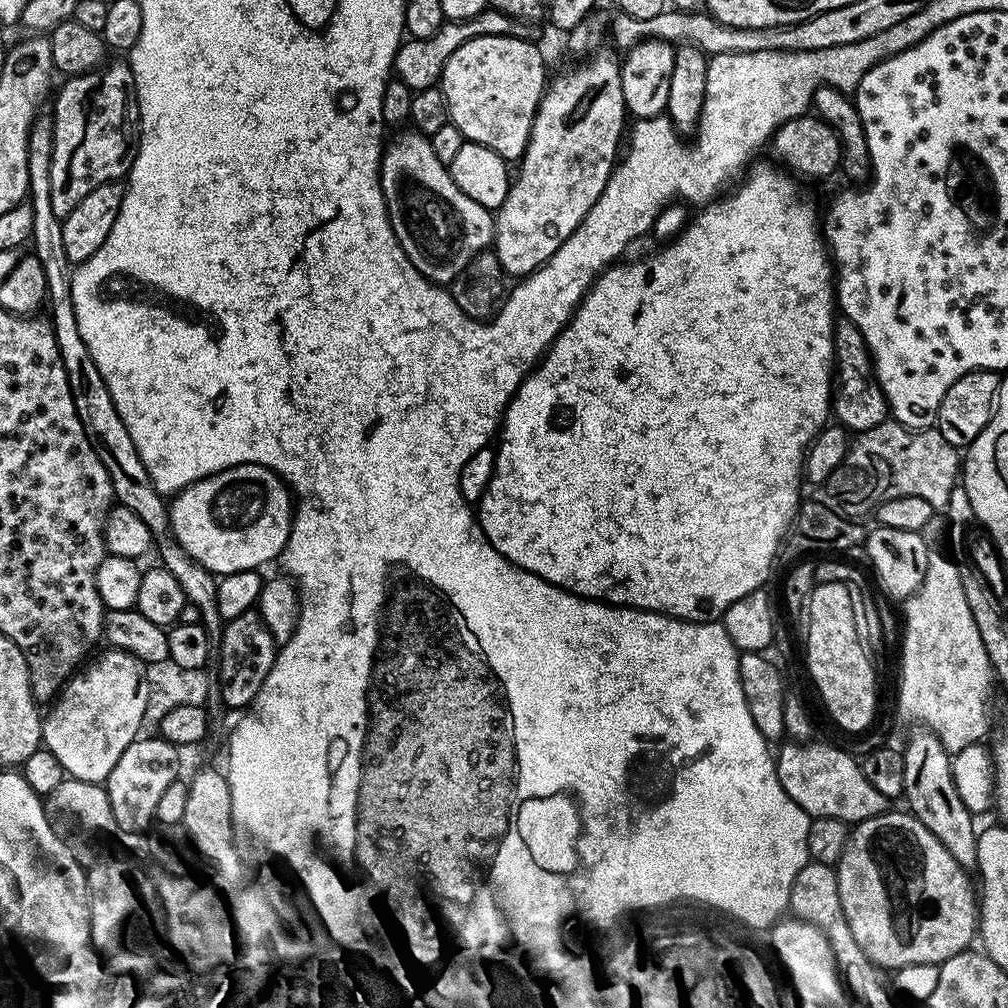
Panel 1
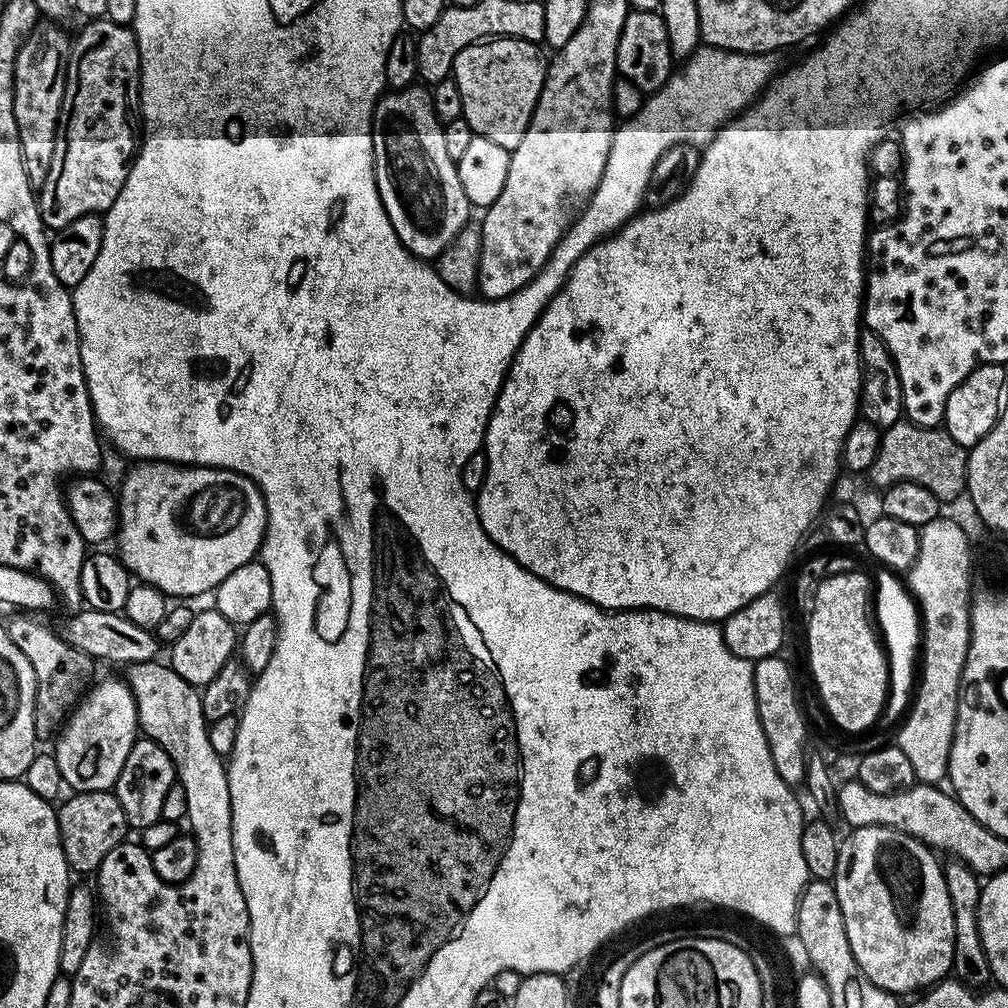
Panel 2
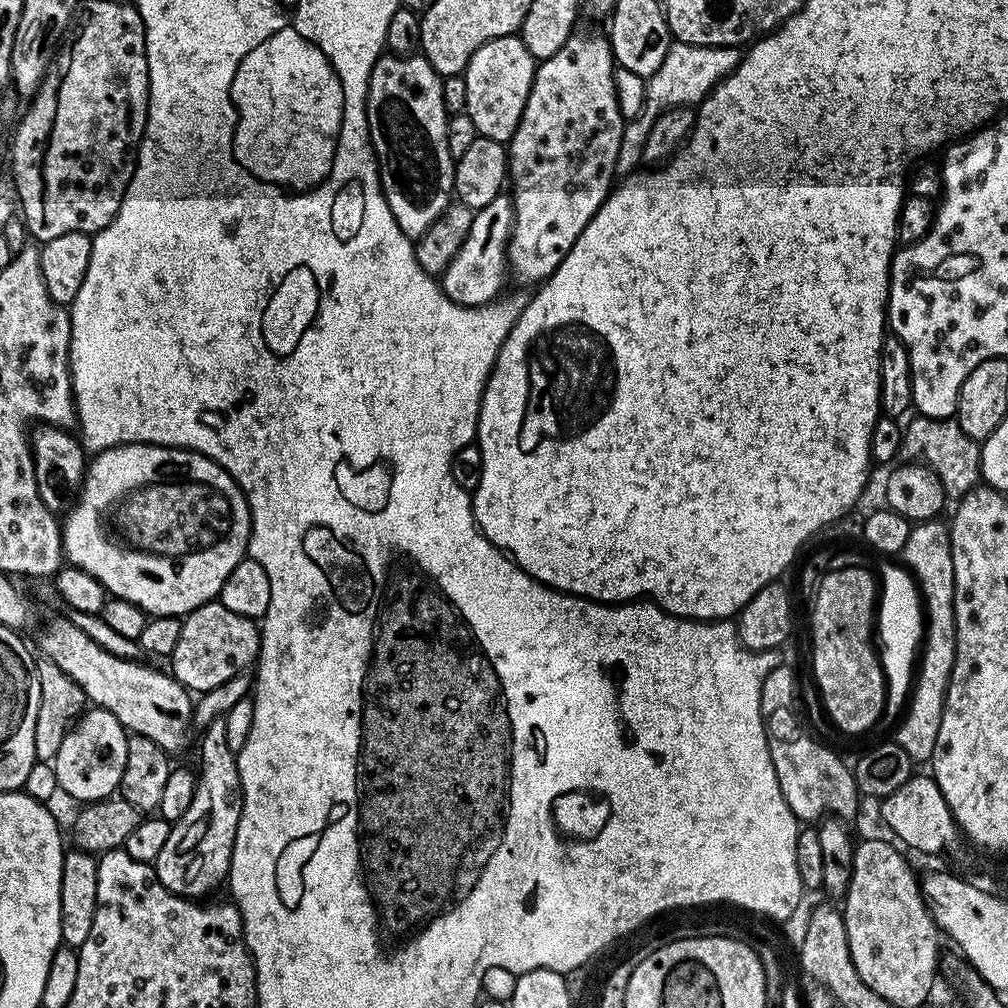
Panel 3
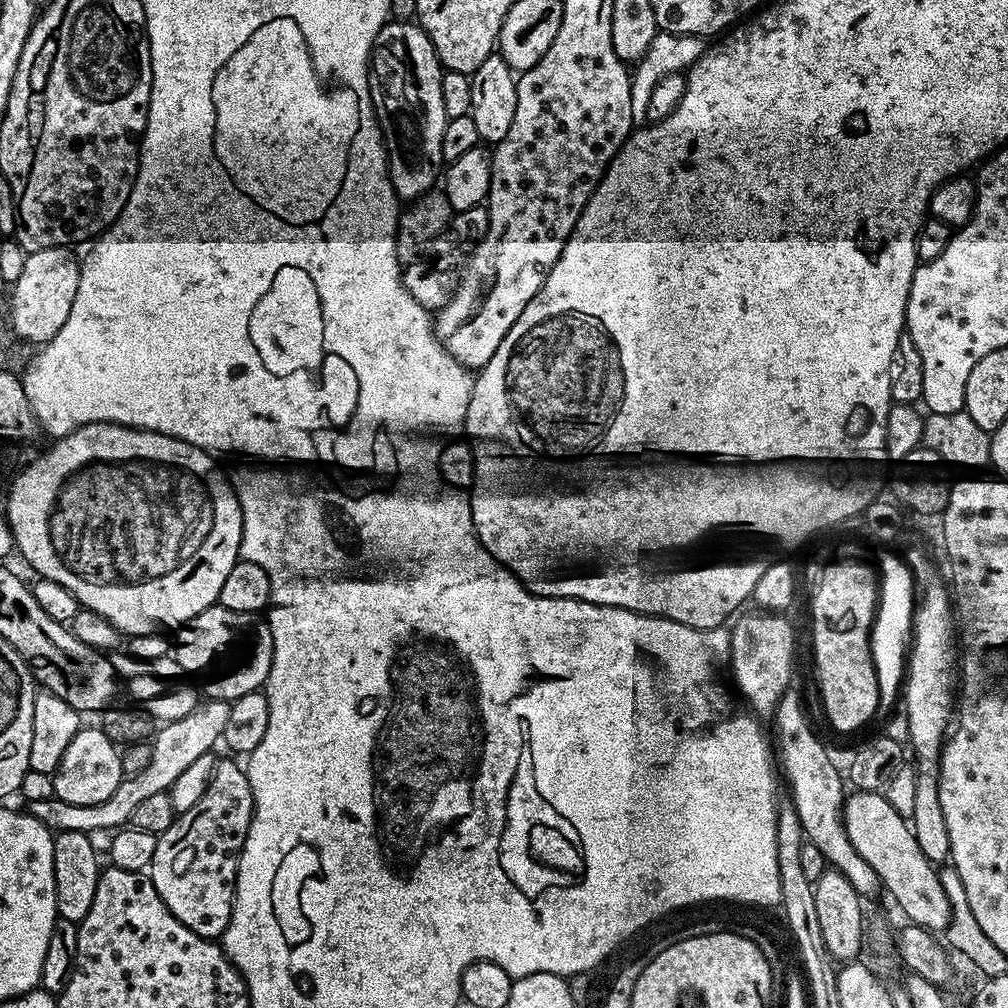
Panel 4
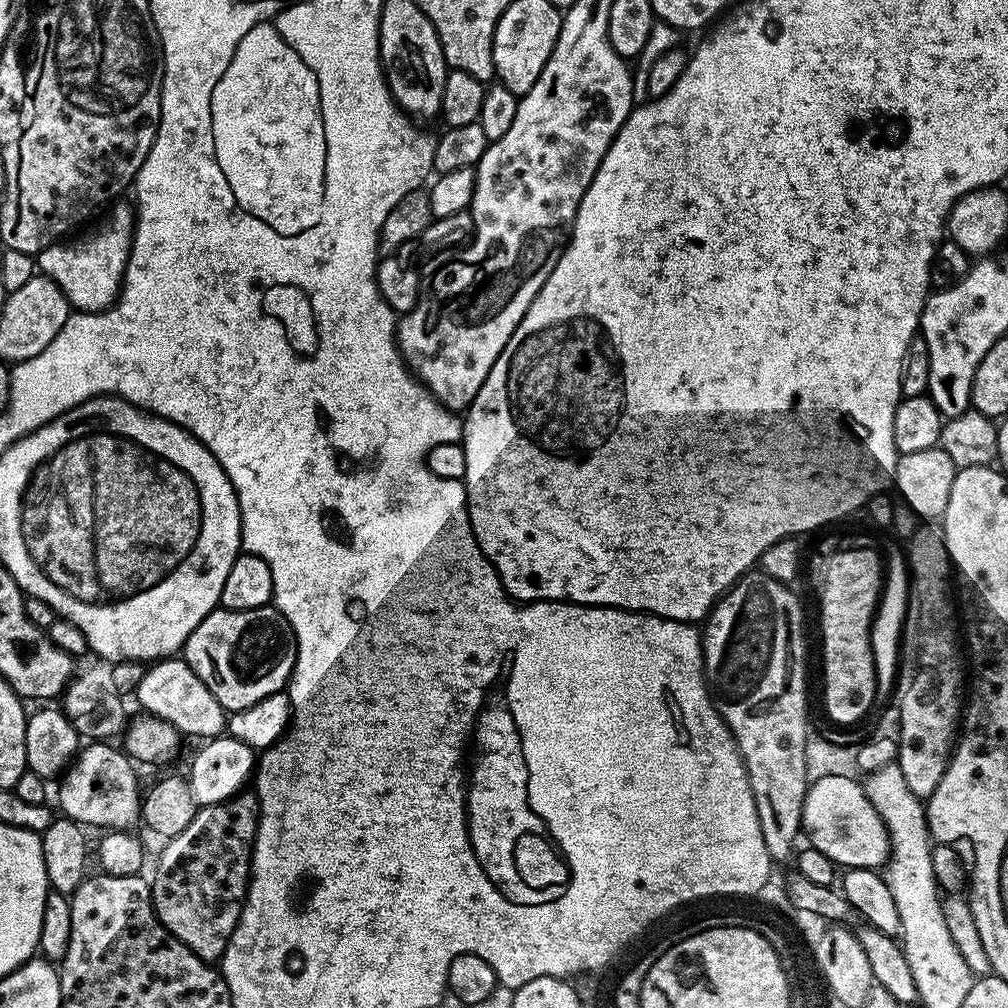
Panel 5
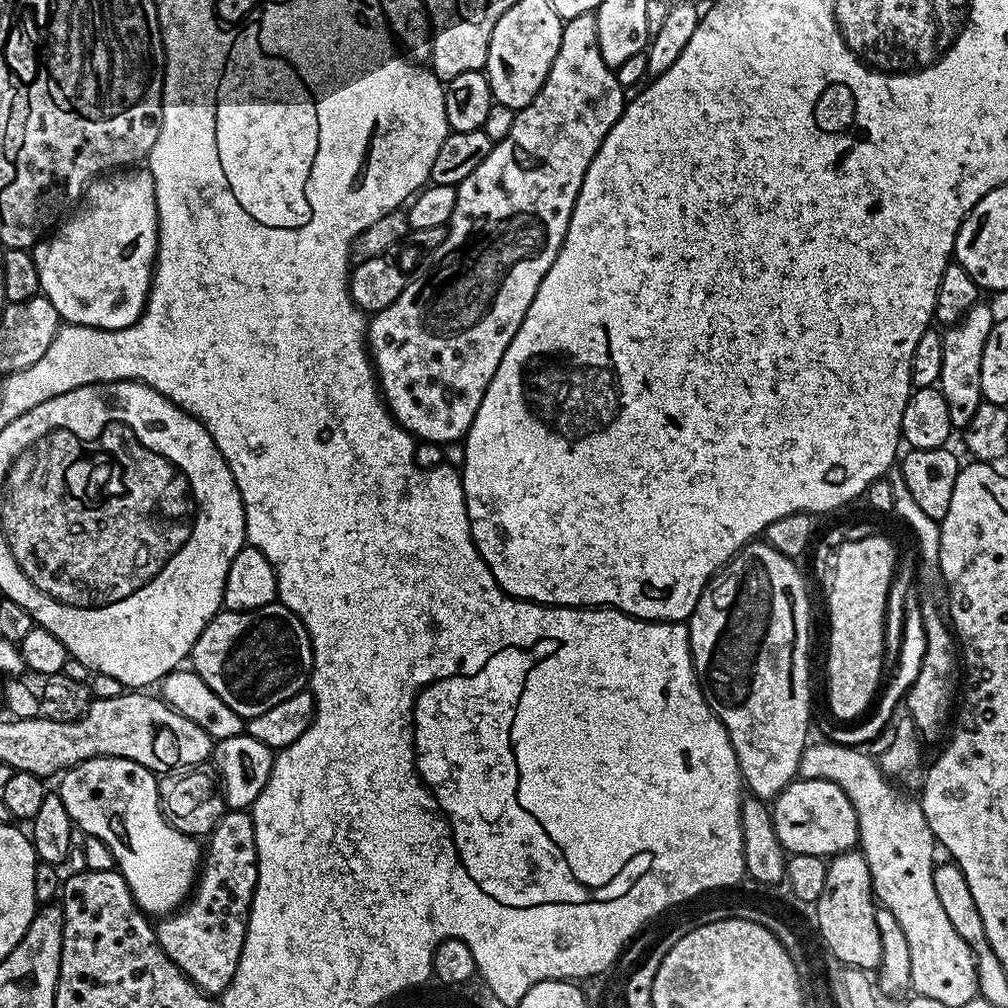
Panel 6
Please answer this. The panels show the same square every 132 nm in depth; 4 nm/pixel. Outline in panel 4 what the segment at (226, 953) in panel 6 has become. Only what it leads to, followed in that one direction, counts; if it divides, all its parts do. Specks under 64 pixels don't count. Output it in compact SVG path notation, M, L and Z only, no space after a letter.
M220 758L216 761L216 773L206 786L202 798L198 798L198 802L194 802L190 810L179 813L170 830L159 833L150 869L152 885L154 890L158 890L162 902L166 902L170 914L174 914L174 918L178 918L182 926L194 930L194 934L220 938L228 929L232 917L232 904L236 900L236 875L240 864L240 851L244 849L246 834L252 824L255 809L256 803L247 771L241 765L239 768L232 760Z

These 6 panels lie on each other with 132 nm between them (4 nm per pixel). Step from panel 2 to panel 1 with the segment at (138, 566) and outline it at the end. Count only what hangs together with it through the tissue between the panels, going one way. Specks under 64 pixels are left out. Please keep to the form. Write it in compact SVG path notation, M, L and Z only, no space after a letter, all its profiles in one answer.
M240 464L224 472L215 472L201 480L193 482L189 488L183 488L171 497L168 509L174 536L206 570L217 577L229 576L235 572L251 572L263 569L267 560L275 561L283 552L294 519L294 497L287 484L277 472L271 472L261 464Z

